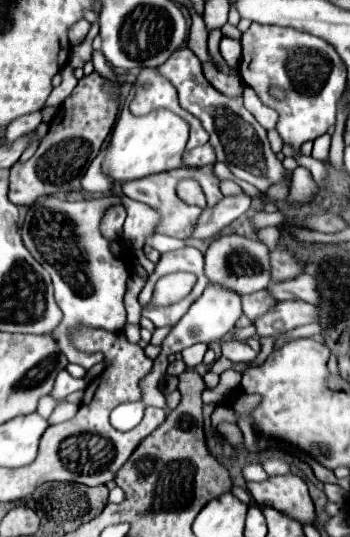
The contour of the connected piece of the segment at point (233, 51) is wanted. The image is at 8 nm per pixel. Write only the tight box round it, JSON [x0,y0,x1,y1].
[220,36,242,68]

